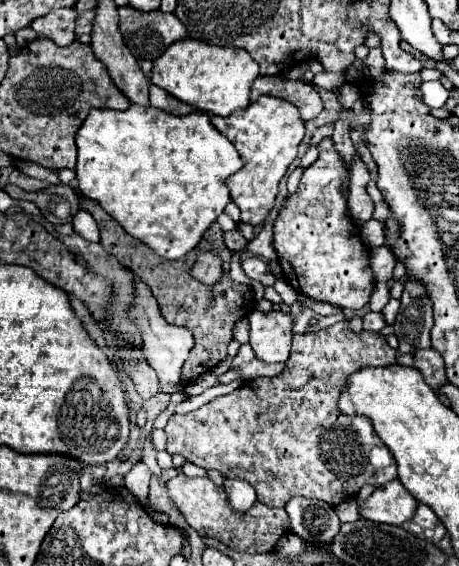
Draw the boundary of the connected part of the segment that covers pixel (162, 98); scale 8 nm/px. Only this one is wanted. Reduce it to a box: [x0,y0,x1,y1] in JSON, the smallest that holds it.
[150,83,196,115]

